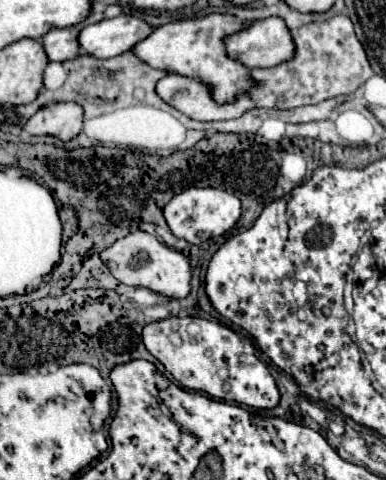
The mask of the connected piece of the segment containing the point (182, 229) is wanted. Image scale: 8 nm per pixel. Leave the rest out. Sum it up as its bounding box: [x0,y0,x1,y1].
[165,188,241,244]

